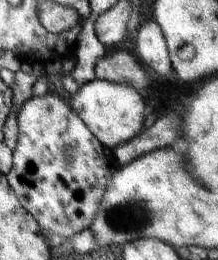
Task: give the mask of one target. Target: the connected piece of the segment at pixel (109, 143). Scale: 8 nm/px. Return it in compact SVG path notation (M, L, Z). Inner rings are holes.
M95 78L81 85L70 97L68 106L107 149L112 150L119 144L128 142L142 131L144 115L148 107L143 99L143 93L139 93L131 86Z

